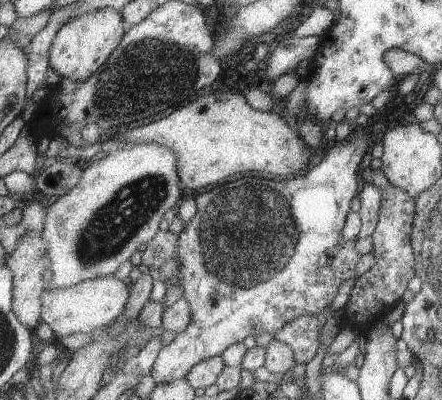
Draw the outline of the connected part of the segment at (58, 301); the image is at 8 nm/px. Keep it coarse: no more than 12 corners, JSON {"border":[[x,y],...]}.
{"border":[[94,278],[43,293],[56,339],[99,333],[122,316],[126,281]]}

